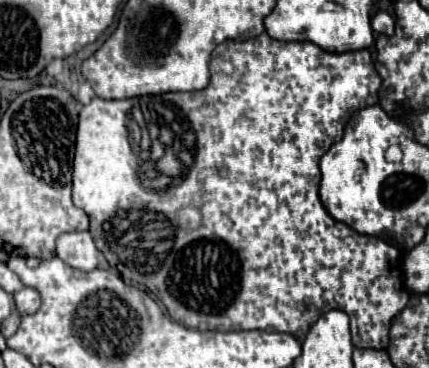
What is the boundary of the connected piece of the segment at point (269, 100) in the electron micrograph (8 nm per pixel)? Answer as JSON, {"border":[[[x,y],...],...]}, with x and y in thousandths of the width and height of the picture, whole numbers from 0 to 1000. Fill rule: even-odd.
{"border":[[[620,90],[578,106],[578,111],[522,111],[494,139],[494,166],[490,166],[490,231],[471,247],[443,250],[392,250],[375,261],[387,280],[401,280],[429,302],[429,313],[443,329],[443,345],[452,351],[452,399],[462,399],[462,443],[443,448],[434,476],[415,503],[401,503],[382,519],[354,519],[331,503],[331,492],[312,492],[312,443],[308,443],[308,405],[294,372],[294,296],[303,296],[303,269],[289,274],[247,274],[233,264],[219,264],[205,285],[191,291],[186,302],[186,329],[182,329],[182,361],[177,361],[177,421],[168,448],[168,546],[177,563],[196,568],[200,584],[210,590],[210,633],[219,644],[224,671],[233,688],[247,698],[256,726],[275,736],[294,764],[303,769],[326,769],[336,774],[354,802],[364,802],[382,834],[392,840],[396,861],[434,889],[448,894],[513,894],[513,899],[573,899],[573,894],[615,894],[634,905],[676,905],[695,921],[718,899],[727,878],[727,851],[760,845],[760,840],[797,840],[816,861],[821,883],[821,932],[825,943],[839,948],[900,948],[904,943],[904,894],[909,894],[909,867],[928,856],[951,813],[956,791],[946,785],[942,769],[942,742],[937,742],[937,709],[932,709],[932,682],[904,660],[895,660],[881,644],[853,644],[816,622],[811,611],[797,611],[793,601],[779,601],[755,557],[746,552],[741,535],[741,497],[746,497],[746,459],[741,438],[760,405],[788,372],[797,372],[797,351],[807,345],[807,329],[816,313],[853,285],[876,285],[881,280],[881,242],[890,215],[881,209],[881,193],[867,171],[862,139],[816,139],[816,144],[769,144],[746,133],[732,117],[662,117],[662,111],[639,111]],[[424,563],[457,563],[471,579],[471,611],[452,628],[434,622],[410,622],[401,666],[392,666],[392,682],[368,682],[359,677],[364,644],[359,644],[359,590],[396,590],[396,601],[410,601],[410,579]]]}

